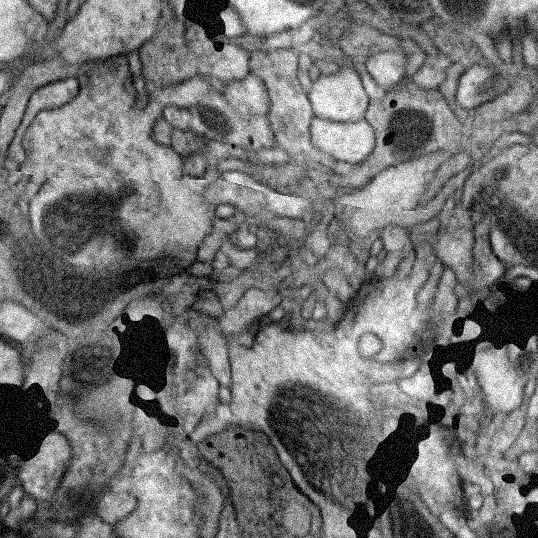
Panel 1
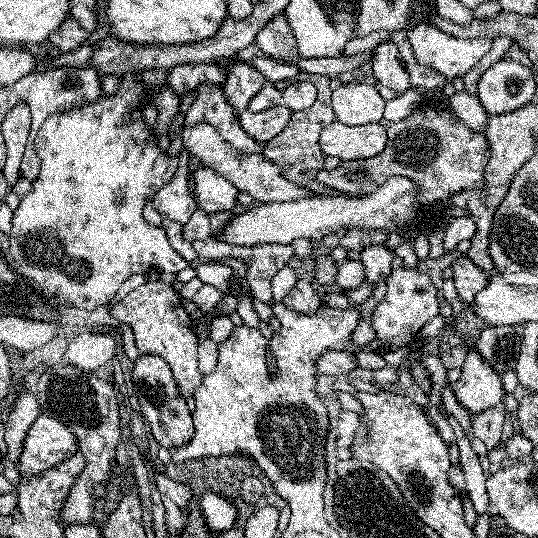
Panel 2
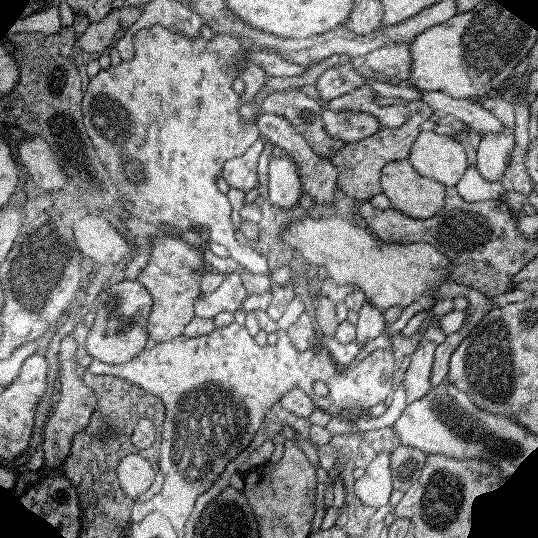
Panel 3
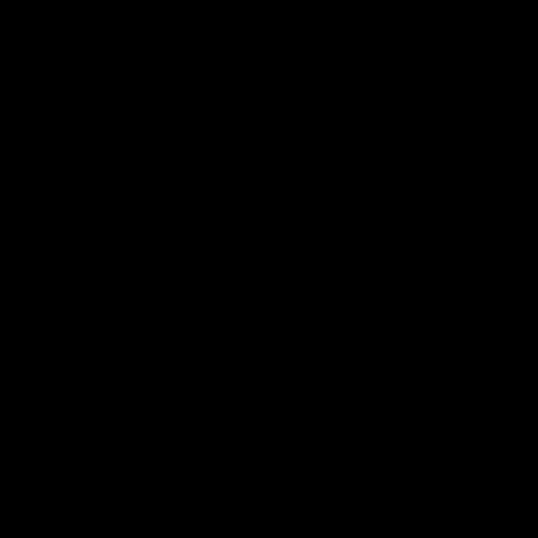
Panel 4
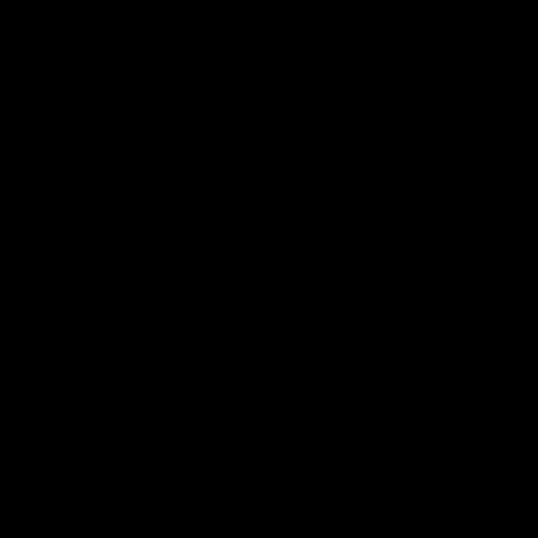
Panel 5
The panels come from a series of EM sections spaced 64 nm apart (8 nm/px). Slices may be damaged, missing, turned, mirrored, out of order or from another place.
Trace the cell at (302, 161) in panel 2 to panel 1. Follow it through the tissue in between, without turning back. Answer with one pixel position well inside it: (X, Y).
(277, 70)

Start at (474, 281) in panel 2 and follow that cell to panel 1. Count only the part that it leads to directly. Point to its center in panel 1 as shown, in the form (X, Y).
(454, 248)

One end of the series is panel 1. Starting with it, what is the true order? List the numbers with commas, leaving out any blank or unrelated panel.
1, 3, 2

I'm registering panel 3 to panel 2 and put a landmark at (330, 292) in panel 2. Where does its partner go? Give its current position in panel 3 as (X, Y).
(323, 342)

